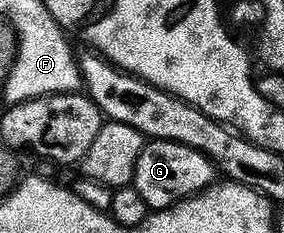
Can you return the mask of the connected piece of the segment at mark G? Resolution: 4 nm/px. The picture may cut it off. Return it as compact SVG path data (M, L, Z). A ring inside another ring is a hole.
M148 141L141 156L137 156L134 188L141 192L148 211L167 210L176 206L184 198L190 198L216 185L217 171L215 165L201 152L176 142Z

